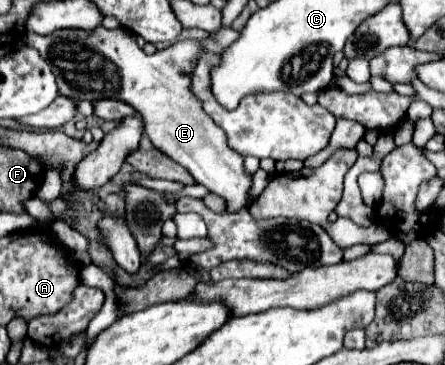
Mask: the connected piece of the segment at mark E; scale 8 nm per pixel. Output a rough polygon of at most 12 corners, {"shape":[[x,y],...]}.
{"shape":[[27,32],[73,100],[117,98],[237,212],[253,178],[191,92],[201,42]]}

